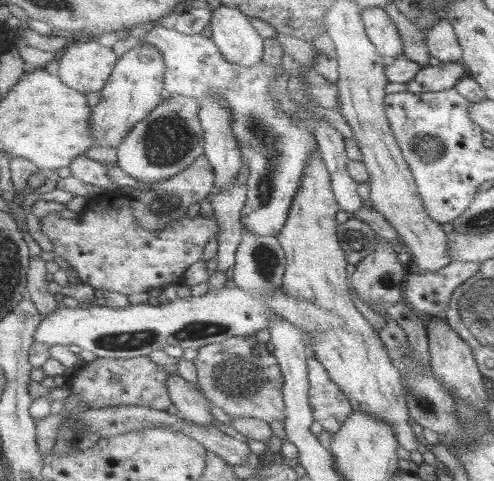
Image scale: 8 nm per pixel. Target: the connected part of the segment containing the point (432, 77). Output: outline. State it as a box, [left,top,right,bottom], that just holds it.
[405,61,465,94]

